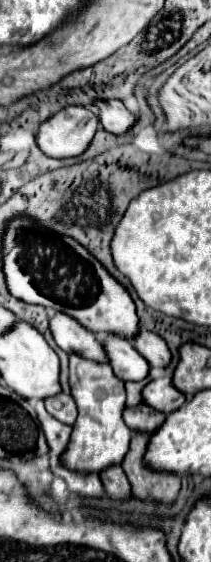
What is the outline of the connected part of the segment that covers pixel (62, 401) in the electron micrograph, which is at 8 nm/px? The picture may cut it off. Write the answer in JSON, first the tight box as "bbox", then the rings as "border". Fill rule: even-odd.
{"bbox":[45,393,71,425],"border":[[[57,393],[57,395],[53,395],[53,397],[47,397],[45,399],[45,407],[47,407],[47,411],[57,419],[57,421],[61,421],[61,423],[65,423],[65,425],[71,425],[69,421],[69,413],[71,413],[71,395],[67,395],[67,393]]]}

